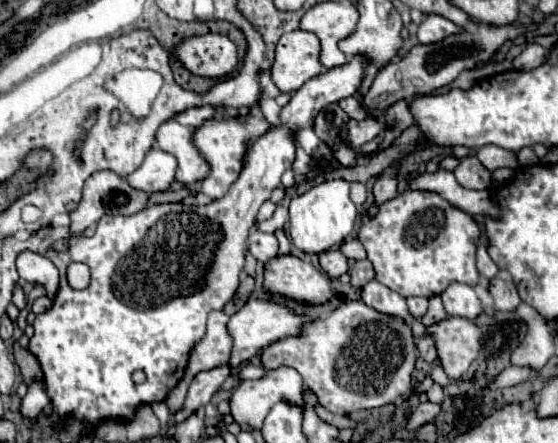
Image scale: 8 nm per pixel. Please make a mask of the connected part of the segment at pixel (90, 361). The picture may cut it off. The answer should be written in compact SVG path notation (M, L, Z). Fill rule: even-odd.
M354 55L348 63L340 65L340 67L334 67L334 69L326 69L322 71L320 75L316 75L314 79L306 81L296 93L292 93L292 99L286 107L282 107L280 111L280 119L282 123L278 127L274 127L272 131L268 131L266 135L262 135L248 151L246 155L246 163L244 163L244 169L240 173L240 177L230 185L228 193L222 197L222 199L216 199L212 201L210 205L204 205L204 207L196 207L196 205L184 205L184 203L158 203L158 205L148 205L146 209L142 209L140 213L136 215L104 215L100 221L98 221L98 227L96 227L96 233L92 237L84 237L84 235L78 235L78 237L70 237L70 245L68 245L68 251L54 251L54 249L48 249L46 257L58 267L60 271L60 287L58 287L58 295L54 299L54 305L50 311L42 313L42 315L36 315L34 319L34 337L30 339L30 345L28 345L28 351L34 353L42 365L42 371L44 371L44 383L46 383L46 391L48 391L48 397L54 405L54 413L56 415L66 415L66 413L72 413L76 419L88 419L92 425L98 425L106 419L130 419L130 415L134 415L134 411L142 405L142 403L154 403L154 401L162 401L166 399L166 395L174 389L174 385L182 379L184 375L184 369L186 369L186 363L188 363L188 355L190 355L190 349L198 343L198 339L202 339L202 335L206 333L206 317L212 309L222 309L236 293L238 289L238 275L244 267L244 255L246 255L246 237L252 229L252 225L256 223L256 213L260 209L260 205L270 199L270 193L272 189L276 189L280 185L280 177L286 169L292 167L292 161L294 161L294 153L296 153L296 147L294 147L294 141L292 137L296 135L296 131L304 129L304 127L312 127L314 125L314 115L318 115L318 111L322 111L322 107L330 105L330 103L338 103L340 99L344 97L350 97L358 91L362 79L364 79L364 71L368 67L370 59L366 55ZM70 263L86 263L90 267L90 285L82 291L76 291L68 285L66 281L66 269ZM134 371L142 371L146 375L146 381L144 383L134 383L132 381L132 373Z

